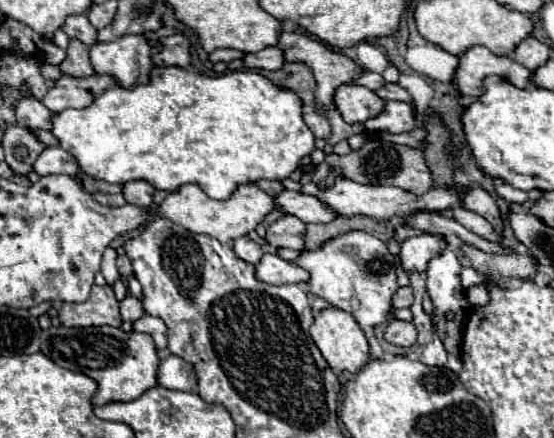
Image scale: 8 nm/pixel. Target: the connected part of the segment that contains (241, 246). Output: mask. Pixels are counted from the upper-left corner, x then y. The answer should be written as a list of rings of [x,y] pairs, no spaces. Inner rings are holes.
[[[238,237],[236,241],[234,241],[234,253],[238,255],[238,259],[242,259],[242,261],[246,261],[246,263],[252,263],[252,265],[256,265],[258,261],[260,261],[260,257],[262,257],[262,249],[260,249],[260,245],[258,243],[254,243],[250,237]]]

